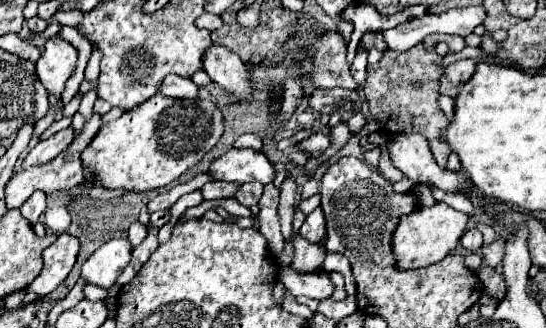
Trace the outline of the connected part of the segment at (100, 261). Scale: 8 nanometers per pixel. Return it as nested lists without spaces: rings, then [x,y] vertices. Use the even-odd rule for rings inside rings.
[[[113,238],[105,242],[89,260],[83,264],[81,278],[89,284],[97,284],[101,288],[111,288],[121,274],[121,270],[131,260],[131,242],[127,238]]]

